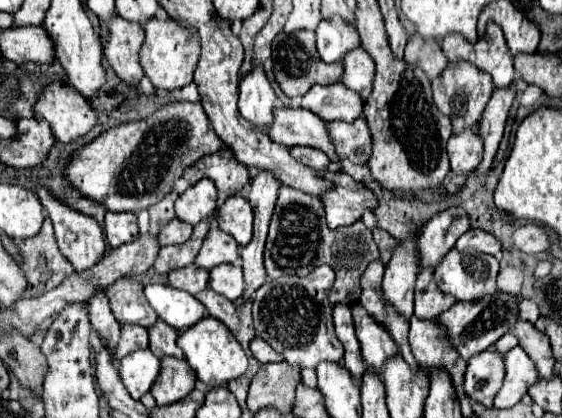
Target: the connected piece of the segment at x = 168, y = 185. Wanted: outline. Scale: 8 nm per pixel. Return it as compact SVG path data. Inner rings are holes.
M176 101L160 107L150 117L134 119L104 131L72 157L66 177L86 197L104 203L110 211L138 213L166 197L186 167L220 149L222 141L210 129L202 105Z

